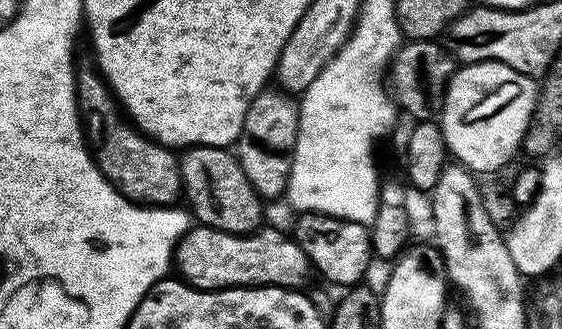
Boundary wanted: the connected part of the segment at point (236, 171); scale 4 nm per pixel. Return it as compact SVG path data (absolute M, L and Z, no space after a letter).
M196 144L181 153L178 165L182 175L182 196L190 199L188 208L198 224L245 234L263 223L263 201L248 182L237 155L229 147Z

